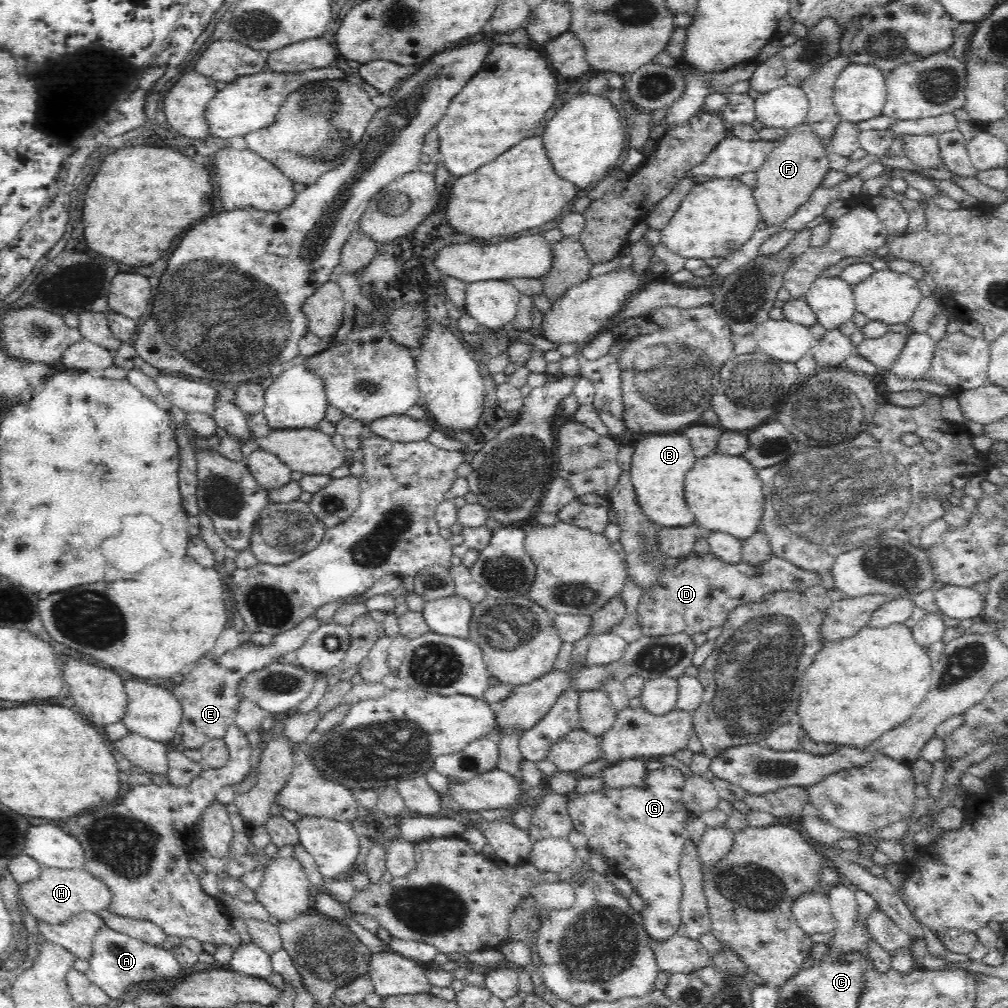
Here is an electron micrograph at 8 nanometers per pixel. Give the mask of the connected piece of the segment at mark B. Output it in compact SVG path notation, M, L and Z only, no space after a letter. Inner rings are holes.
M668 433L665 435L661 434L651 434L644 439L638 441L635 445L634 456L632 458L631 466L631 480L636 490L636 497L638 497L638 503L642 508L643 513L660 527L682 527L691 526L695 524L695 517L688 506L686 505L686 498L684 497L684 482L686 476L692 466L696 464L698 459L694 457L694 452L690 440L686 438L683 434Z

